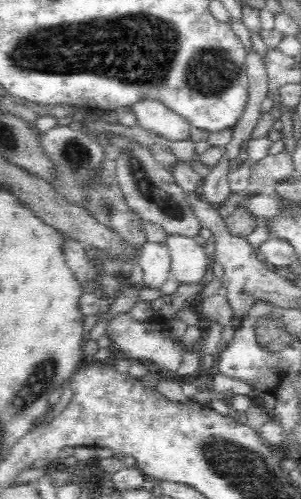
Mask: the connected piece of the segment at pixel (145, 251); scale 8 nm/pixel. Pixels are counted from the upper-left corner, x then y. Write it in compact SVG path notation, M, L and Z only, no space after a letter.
M145 242L137 263L143 271L143 287L160 289L168 280L170 254L165 243Z

